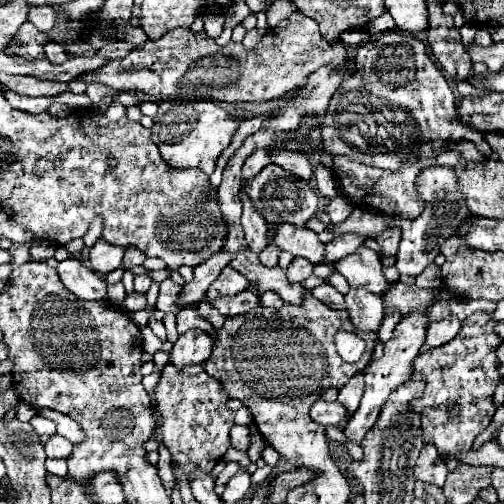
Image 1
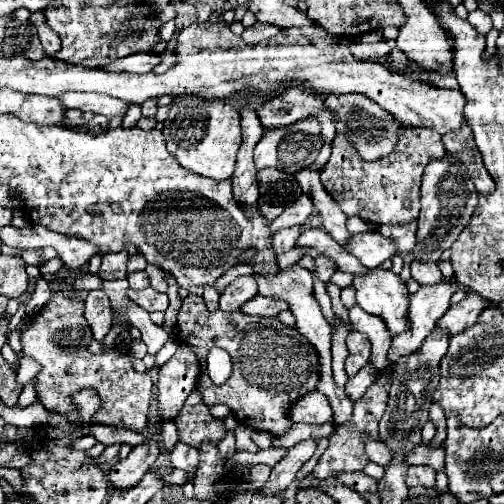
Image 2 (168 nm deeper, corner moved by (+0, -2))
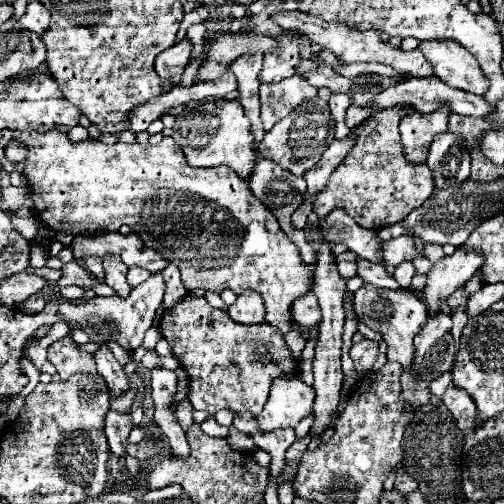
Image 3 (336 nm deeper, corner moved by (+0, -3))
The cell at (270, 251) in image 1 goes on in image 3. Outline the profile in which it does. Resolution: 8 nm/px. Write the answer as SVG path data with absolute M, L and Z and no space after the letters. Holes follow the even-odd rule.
M304 201L304 203L294 211L294 215L292 215L292 225L294 225L296 229L304 229L310 211L312 211L312 201Z

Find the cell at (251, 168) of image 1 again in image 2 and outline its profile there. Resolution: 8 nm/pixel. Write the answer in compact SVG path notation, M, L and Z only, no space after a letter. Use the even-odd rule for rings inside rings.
M306 118L302 122L290 124L288 128L266 130L262 140L254 148L254 162L256 162L258 170L272 166L272 168L278 168L280 172L296 174L296 172L300 172L304 168L310 168L316 162L322 144L324 142L320 138L320 122L316 118Z

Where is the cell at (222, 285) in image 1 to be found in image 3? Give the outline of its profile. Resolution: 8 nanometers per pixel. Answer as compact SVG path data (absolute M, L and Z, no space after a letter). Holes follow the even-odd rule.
M246 289L244 293L240 293L236 297L236 303L228 307L228 315L234 321L240 321L244 325L252 325L252 323L262 323L264 321L264 301L260 297L260 293Z

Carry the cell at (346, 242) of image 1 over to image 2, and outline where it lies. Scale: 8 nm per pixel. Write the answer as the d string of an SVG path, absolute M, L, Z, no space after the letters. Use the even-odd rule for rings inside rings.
M380 232L358 234L358 240L352 240L346 250L354 254L366 268L378 268L384 260L396 256L396 244L390 238L384 238Z

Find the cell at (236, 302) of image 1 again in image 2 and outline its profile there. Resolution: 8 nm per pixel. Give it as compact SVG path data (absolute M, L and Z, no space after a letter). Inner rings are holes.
M260 294L242 306L242 312L252 316L278 316L280 312L286 310L290 308L288 304L284 304L284 300L276 300L274 296L260 296Z

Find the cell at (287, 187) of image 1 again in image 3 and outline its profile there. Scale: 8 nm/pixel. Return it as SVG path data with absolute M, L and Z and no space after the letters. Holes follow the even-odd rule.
M258 159L252 175L250 175L250 189L258 201L262 201L278 219L282 231L298 245L304 247L306 239L302 231L292 229L290 217L304 201L306 181L296 177L284 169L280 169L274 161Z

